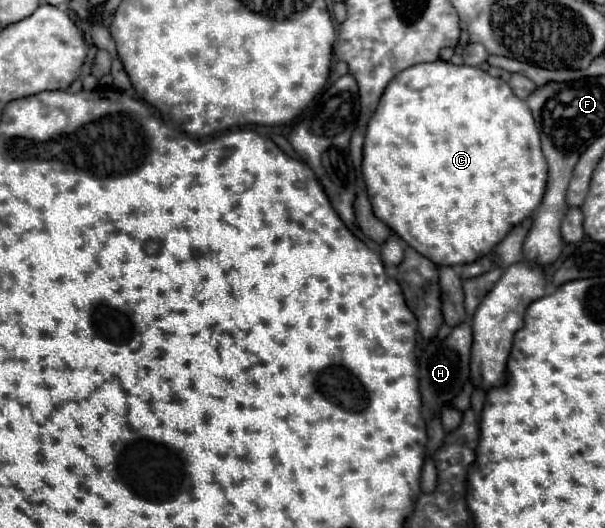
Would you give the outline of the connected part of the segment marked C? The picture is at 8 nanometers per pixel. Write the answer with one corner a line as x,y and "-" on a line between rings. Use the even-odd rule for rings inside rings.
436,60
430,64
416,64
400,72
384,90
376,112
372,114
366,138
364,138
364,162
362,162
362,176
368,188
368,196
374,208
374,214
390,226
408,246
418,250
422,256
432,260
438,266
456,266
456,264
470,264
494,250
494,246
524,218
528,218
540,204
544,190
546,190
546,174
548,164
544,160
542,148
540,148
540,134
536,128
536,122
532,118
532,112
524,100
520,100
512,88
500,80
492,78
488,72
474,68
474,66
456,66
449,61

